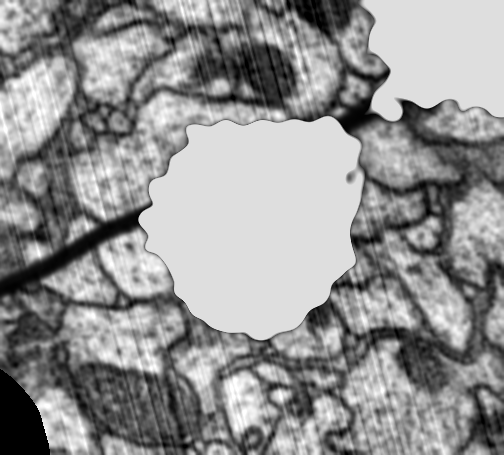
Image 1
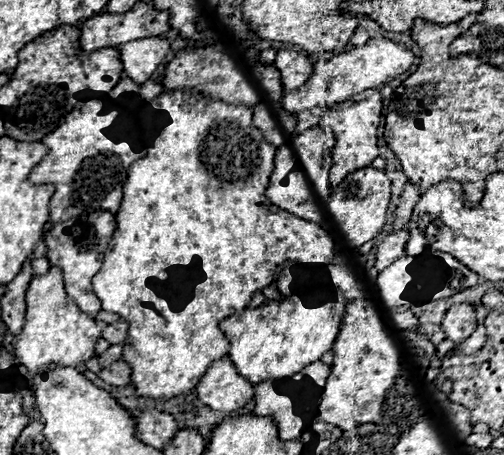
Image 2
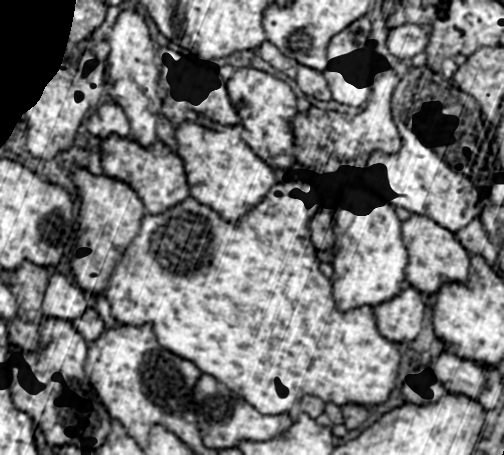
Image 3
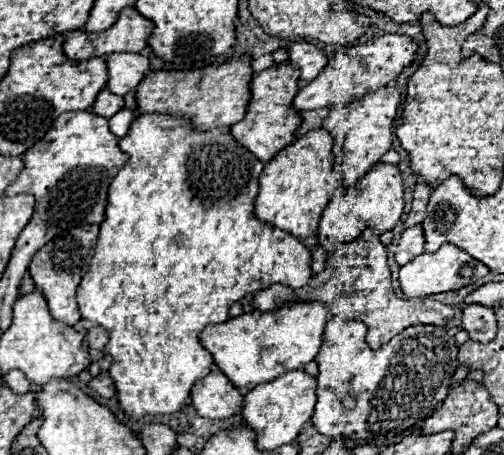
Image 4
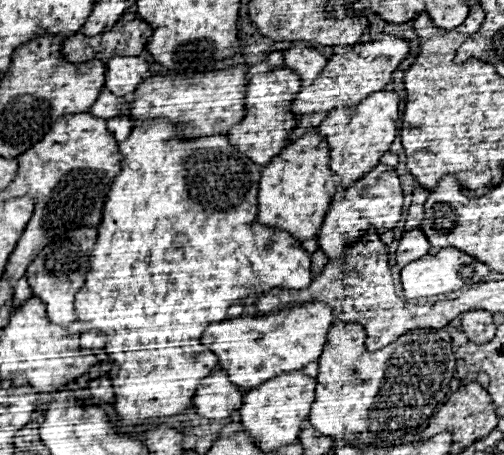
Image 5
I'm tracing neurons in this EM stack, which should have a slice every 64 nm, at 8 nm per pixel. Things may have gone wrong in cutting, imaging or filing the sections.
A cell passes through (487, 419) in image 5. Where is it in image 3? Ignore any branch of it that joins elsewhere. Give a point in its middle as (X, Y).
(492, 73)

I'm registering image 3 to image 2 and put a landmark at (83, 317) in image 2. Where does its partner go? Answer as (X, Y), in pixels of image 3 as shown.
(288, 427)

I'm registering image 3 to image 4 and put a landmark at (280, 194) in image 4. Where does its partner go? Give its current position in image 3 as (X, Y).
(229, 191)

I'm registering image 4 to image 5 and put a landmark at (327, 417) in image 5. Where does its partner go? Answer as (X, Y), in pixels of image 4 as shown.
(327, 417)

